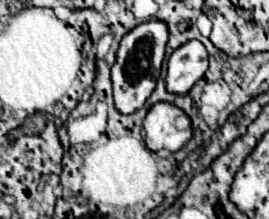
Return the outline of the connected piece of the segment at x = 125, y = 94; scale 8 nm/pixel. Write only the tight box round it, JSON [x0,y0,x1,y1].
[112,19,168,113]

